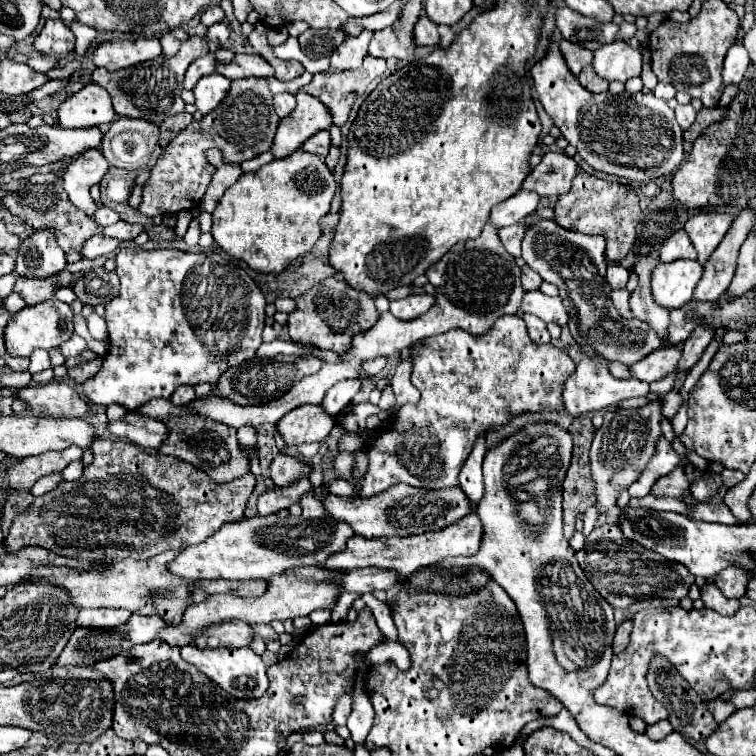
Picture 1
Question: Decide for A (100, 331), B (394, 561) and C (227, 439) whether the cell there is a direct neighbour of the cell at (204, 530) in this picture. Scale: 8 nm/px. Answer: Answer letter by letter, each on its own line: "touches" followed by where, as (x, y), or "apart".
A: apart
B: apart
C: touches (199, 468)

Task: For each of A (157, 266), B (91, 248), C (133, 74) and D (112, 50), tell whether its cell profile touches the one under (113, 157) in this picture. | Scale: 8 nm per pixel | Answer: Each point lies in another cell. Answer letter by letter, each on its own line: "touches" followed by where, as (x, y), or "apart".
A: apart
B: apart
C: touches (138, 118)
D: apart

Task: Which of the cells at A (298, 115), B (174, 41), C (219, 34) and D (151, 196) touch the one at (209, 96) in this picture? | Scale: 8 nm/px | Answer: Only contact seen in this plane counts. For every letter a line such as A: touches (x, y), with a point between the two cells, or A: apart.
A: apart
B: apart
C: apart
D: touches (220, 103)

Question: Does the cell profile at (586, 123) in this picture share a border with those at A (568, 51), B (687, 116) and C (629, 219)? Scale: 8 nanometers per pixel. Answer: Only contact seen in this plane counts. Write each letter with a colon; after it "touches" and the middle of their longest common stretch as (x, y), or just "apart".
A: touches (565, 62)
B: touches (677, 121)
C: touches (621, 180)

